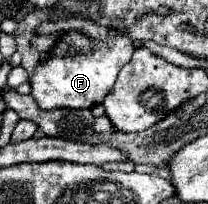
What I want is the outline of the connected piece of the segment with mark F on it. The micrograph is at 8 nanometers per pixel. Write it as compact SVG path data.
M78 31L64 33L52 47L46 63L38 63L32 77L32 95L40 109L86 109L100 105L116 83L120 69L130 61L134 49L128 35L112 35L110 43L86 37Z

